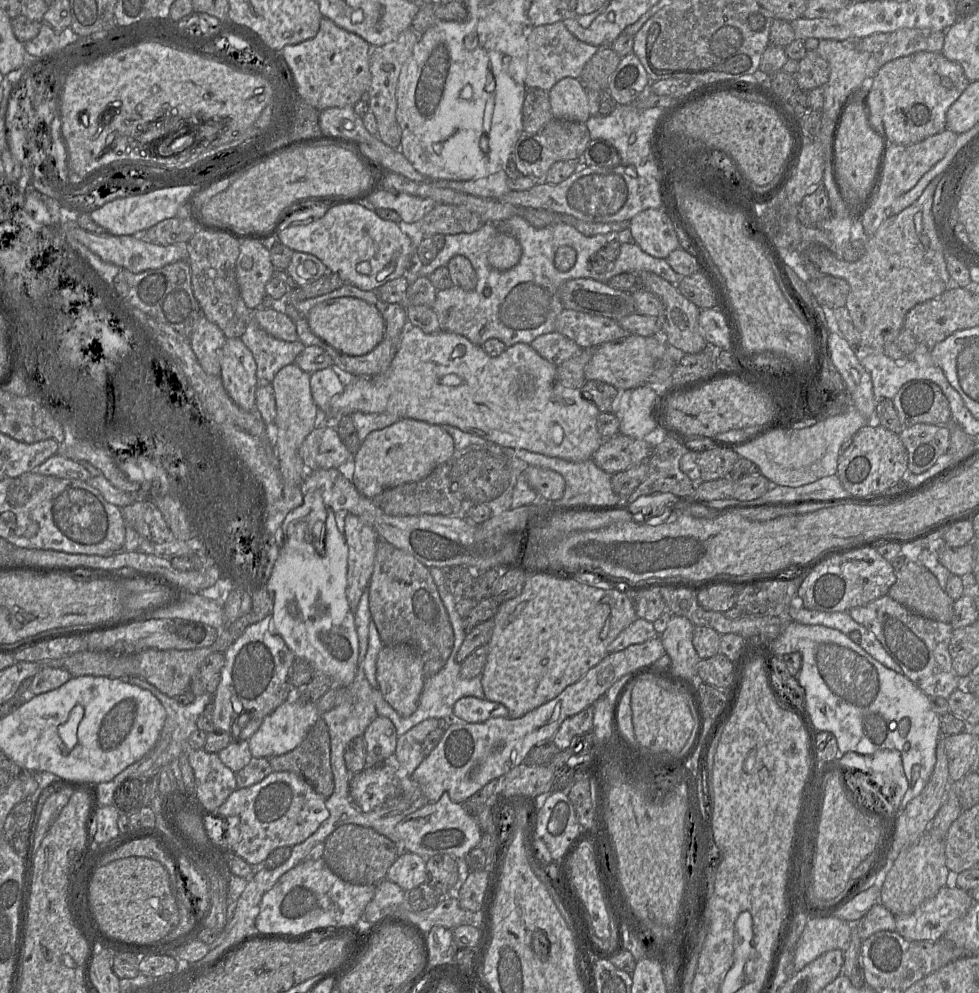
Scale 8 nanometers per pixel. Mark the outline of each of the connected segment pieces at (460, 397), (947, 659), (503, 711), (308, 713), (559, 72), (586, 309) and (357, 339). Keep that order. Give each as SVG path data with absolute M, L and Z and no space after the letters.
M408 326L402 334L390 367L384 373L362 377L350 374L339 376L345 388L332 399L327 420L335 420L354 412L392 414L400 419L454 426L503 447L523 449L573 462L591 460L604 441L597 429L600 411L595 404L586 400L580 389L561 384L557 377L557 366L541 357L526 343L507 347L499 356L491 357L481 346L473 344L462 335L443 330L426 334L419 327Z
M888 594L864 606L854 607L849 615L872 632L886 652L901 667L901 673L929 697L947 699L962 687L962 678L952 666L949 643L954 631L950 623L944 623L913 612Z
M465 696L460 698L453 707L453 720L481 723L497 717L510 718L510 713L504 705L488 699Z
M292 690L290 698L267 715L258 730L249 738L248 743L252 756L269 759L292 751L302 743L319 719L317 703L300 701L294 696Z
M563 24L530 27L527 30L527 70L525 84L528 89L549 91L566 77L579 79L587 62L596 54L598 47L577 39Z
M591 278L571 279L564 282L558 292L564 309L616 321L636 313L632 293L615 289L606 282Z
M354 297L326 300L314 306L306 320L310 330L337 351L361 356L372 351L384 338L385 322L375 305Z

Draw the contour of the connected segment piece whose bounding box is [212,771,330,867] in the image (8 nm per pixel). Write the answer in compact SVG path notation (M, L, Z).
M273 771L267 777L265 777L259 783L256 783L250 787L246 788L238 788L236 789L228 798L227 800L217 809L216 812L221 817L230 817L230 816L239 816L240 818L240 841L235 847L235 855L240 856L245 861L247 861L253 867L261 867L267 857L270 855L272 851L280 847L293 847L297 844L304 842L309 836L311 836L319 826L329 817L330 813L329 810L325 806L325 799L319 795L307 782L294 774L289 772L275 772Z

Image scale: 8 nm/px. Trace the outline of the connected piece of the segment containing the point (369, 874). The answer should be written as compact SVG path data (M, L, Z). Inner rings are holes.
M345 824L335 829L324 841L322 859L340 878L358 885L378 885L402 850L393 841L363 824Z

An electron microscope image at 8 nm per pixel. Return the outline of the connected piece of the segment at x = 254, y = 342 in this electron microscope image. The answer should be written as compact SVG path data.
M253 311L251 321L240 339L251 351L256 362L257 379L269 383L272 383L279 370L294 363L305 348L299 340L287 342L265 332L254 319Z

